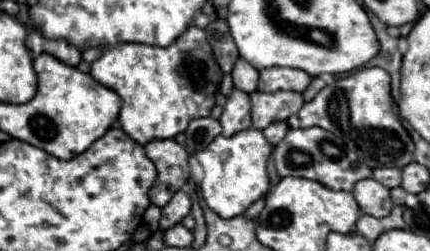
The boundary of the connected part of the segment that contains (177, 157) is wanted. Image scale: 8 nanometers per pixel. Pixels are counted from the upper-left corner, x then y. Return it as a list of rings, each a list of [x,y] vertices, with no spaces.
[[[152,140],[144,150],[158,170],[158,182],[152,184],[148,198],[162,208],[162,204],[166,204],[166,200],[170,200],[170,196],[190,178],[188,152],[176,140]]]

